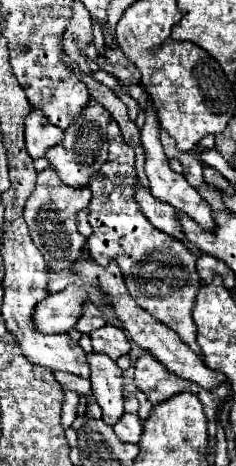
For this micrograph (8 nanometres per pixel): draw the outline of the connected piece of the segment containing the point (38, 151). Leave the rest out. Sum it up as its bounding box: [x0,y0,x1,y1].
[26,109,64,159]

